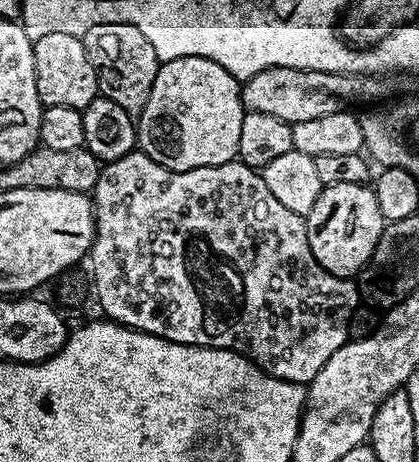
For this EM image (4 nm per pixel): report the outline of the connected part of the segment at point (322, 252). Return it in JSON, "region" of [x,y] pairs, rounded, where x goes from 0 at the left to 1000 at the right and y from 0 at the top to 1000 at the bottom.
{"region":[[[790,396],[771,403],[754,444],[726,468],[735,530],[754,565],[807,604],[852,597],[852,587],[893,558],[916,498],[907,444],[897,444],[890,403],[874,396]]]}

